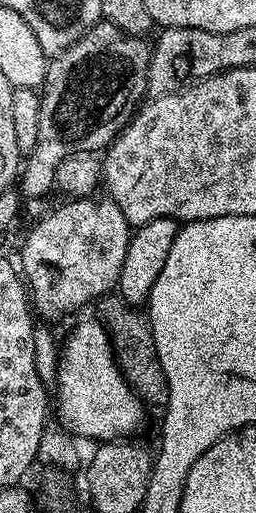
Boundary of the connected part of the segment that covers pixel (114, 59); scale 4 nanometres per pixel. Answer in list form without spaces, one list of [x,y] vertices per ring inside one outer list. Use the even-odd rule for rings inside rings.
[[[103,19],[96,22],[94,27],[90,27],[84,34],[76,40],[70,47],[66,47],[61,53],[55,54],[47,62],[47,69],[45,71],[45,79],[42,88],[39,90],[40,95],[40,114],[38,115],[38,143],[34,143],[32,152],[27,154],[26,160],[22,165],[22,172],[18,177],[18,189],[25,198],[40,197],[43,193],[53,192],[56,184],[56,168],[58,163],[71,153],[95,153],[99,154],[101,151],[107,150],[108,146],[116,139],[116,134],[120,132],[122,123],[131,121],[132,114],[136,112],[138,106],[145,100],[148,93],[148,55],[150,52],[150,45],[144,37],[135,37],[126,31],[122,31],[118,27],[114,27],[114,23],[105,21]]]

